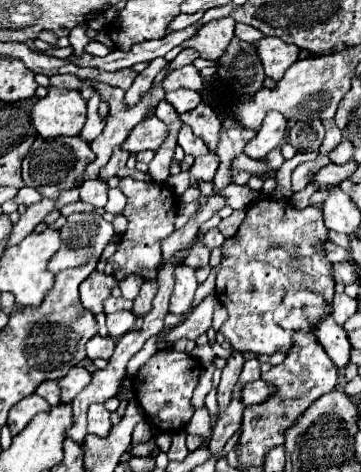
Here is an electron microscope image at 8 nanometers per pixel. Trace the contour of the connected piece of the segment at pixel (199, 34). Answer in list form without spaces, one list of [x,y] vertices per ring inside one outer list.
[[[222,17],[200,25],[188,41],[169,51],[165,59],[171,62],[182,49],[193,48],[200,53],[202,59],[216,61],[224,53],[224,47],[228,47],[228,43],[234,37],[234,23],[236,21],[232,17]]]

